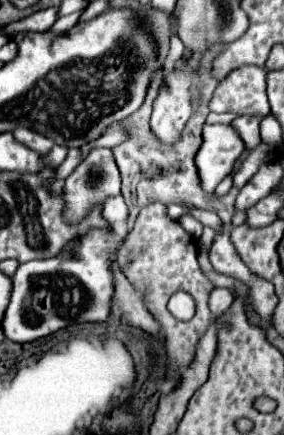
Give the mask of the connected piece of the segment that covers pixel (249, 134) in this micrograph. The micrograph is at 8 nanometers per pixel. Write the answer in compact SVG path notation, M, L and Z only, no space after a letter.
M242 115L236 121L232 121L232 127L238 131L238 135L242 137L242 141L246 143L248 149L256 147L262 139L260 139L260 121L262 117L248 117Z

